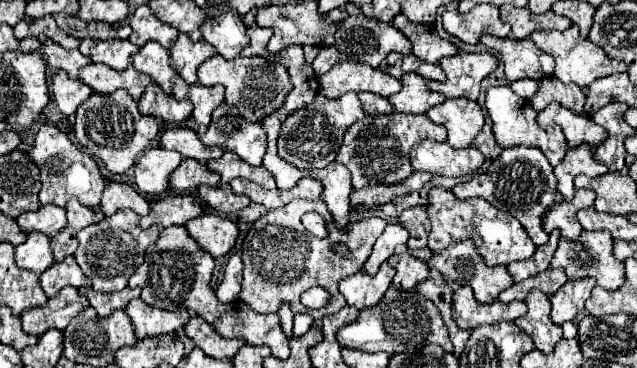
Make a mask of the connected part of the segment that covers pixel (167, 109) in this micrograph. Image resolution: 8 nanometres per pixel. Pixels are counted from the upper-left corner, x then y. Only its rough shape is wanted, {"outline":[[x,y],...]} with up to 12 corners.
{"outline":[[157,83],[139,99],[139,113],[181,123],[191,115],[187,99],[175,101]]}

